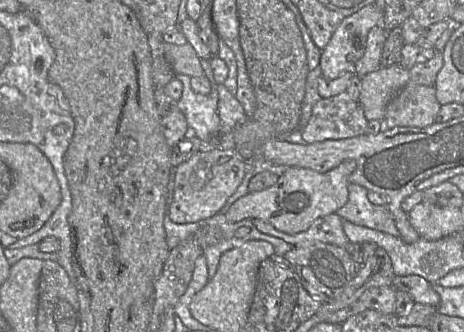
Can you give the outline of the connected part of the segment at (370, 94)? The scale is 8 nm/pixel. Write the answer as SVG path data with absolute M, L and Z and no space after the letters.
M392 65L362 77L359 103L368 121L385 118L390 100L410 81L409 71L400 65Z

